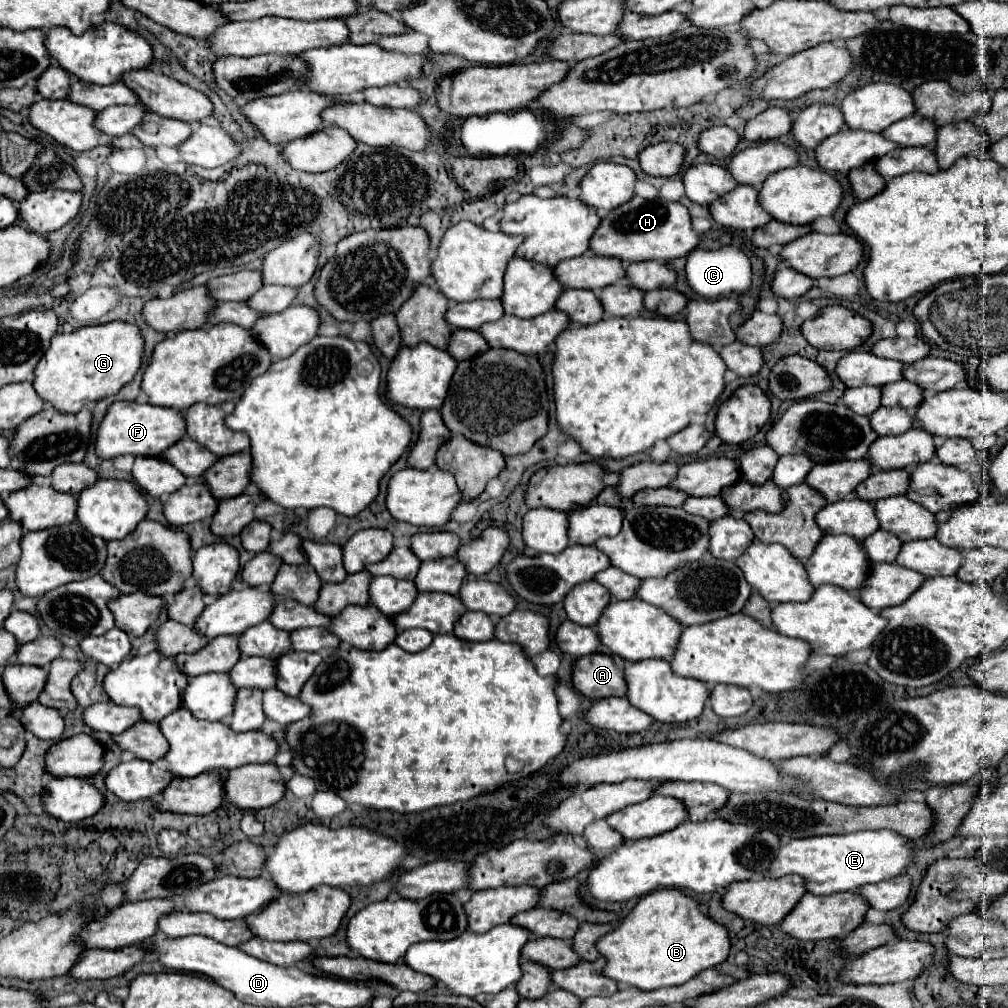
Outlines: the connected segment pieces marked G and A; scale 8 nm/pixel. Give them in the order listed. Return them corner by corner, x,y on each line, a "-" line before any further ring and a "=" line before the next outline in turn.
107,322
81,326
69,334
55,334
47,354
35,368
35,392
59,412
79,412
93,402
117,394
129,384
143,362
145,340
141,330
129,322
=
595,652
583,656
573,666
573,686
589,698
625,696
623,664
619,656

